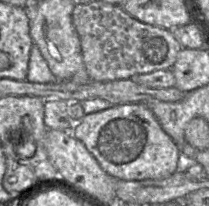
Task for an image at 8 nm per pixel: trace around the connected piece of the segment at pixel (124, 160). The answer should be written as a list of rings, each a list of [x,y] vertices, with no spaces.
[[[145,103],[119,104],[87,114],[75,123],[71,133],[85,145],[107,174],[119,180],[164,179],[179,170],[185,159]]]

